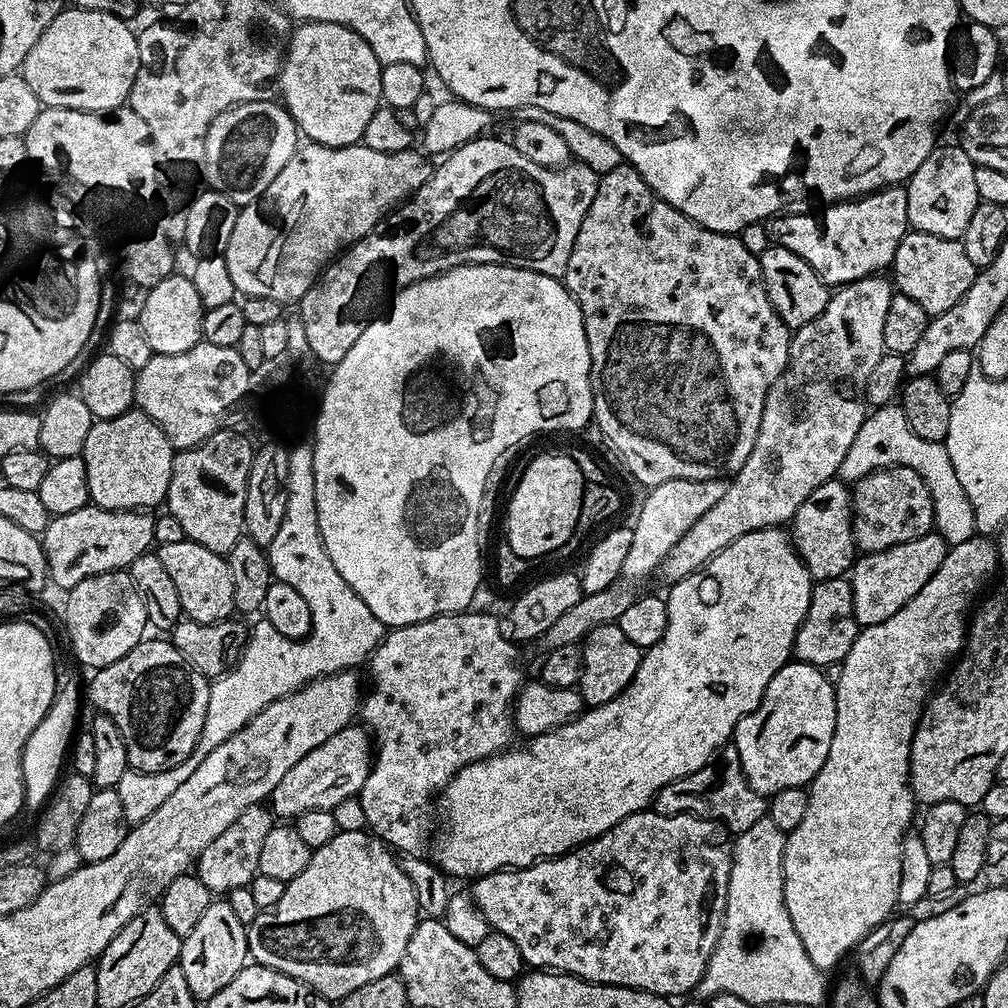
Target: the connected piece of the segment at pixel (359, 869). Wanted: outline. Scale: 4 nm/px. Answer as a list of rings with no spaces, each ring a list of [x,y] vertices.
[[[371,831],[363,832],[337,832],[326,846],[315,849],[302,874],[298,878],[287,881],[284,885],[282,902],[273,908],[265,908],[254,918],[252,924],[247,925],[248,930],[248,954],[255,963],[261,964],[264,968],[273,968],[275,972],[286,974],[295,980],[301,980],[308,984],[320,996],[325,996],[330,1001],[339,1002],[346,994],[358,990],[358,986],[366,986],[383,976],[393,975],[399,969],[402,954],[406,954],[406,942],[410,942],[410,934],[414,934],[416,925],[421,919],[422,913],[418,906],[418,898],[410,878],[402,870],[399,859],[394,855],[393,849],[389,848],[384,841],[373,836]]]

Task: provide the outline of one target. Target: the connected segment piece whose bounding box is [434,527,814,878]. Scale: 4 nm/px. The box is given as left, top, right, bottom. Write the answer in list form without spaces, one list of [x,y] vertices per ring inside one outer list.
[[[779,527],[763,528],[750,534],[742,534],[730,546],[726,546],[716,556],[712,557],[703,568],[698,568],[689,576],[675,581],[666,595],[668,605],[668,621],[662,638],[653,648],[647,649],[641,655],[640,665],[630,681],[621,692],[610,702],[589,707],[587,710],[575,716],[568,724],[561,728],[550,730],[541,736],[533,736],[527,741],[525,748],[513,747],[511,750],[497,752],[495,756],[487,756],[485,760],[479,760],[473,764],[467,764],[458,772],[453,780],[443,788],[438,800],[438,808],[444,811],[446,828],[440,833],[434,842],[434,863],[449,877],[468,876],[475,878],[485,876],[491,872],[503,872],[514,868],[525,868],[538,860],[563,856],[564,853],[579,848],[590,840],[597,840],[604,832],[609,832],[614,825],[622,822],[630,814],[645,811],[655,801],[659,792],[665,791],[669,786],[683,781],[685,776],[696,776],[700,768],[724,743],[733,739],[736,724],[744,716],[749,716],[764,696],[766,686],[774,674],[784,664],[793,659],[796,647],[796,635],[800,624],[806,618],[806,610],[810,606],[813,586],[812,575],[804,561],[796,554],[796,549],[790,543],[787,531]]]

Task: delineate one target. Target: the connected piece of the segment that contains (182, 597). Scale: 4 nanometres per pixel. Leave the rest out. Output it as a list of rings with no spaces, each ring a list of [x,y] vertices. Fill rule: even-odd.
[[[182,539],[178,542],[166,542],[155,549],[157,558],[166,566],[166,574],[170,574],[174,586],[178,590],[178,602],[182,602],[184,616],[194,622],[213,624],[219,620],[227,620],[233,615],[234,578],[230,578],[230,566],[221,553],[206,550],[206,546],[198,546],[198,542]]]

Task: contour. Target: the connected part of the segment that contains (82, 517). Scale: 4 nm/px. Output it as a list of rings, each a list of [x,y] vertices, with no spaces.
[[[95,506],[74,510],[74,514],[51,517],[42,534],[48,580],[61,590],[67,590],[91,576],[127,570],[134,558],[153,547],[155,525],[155,519],[144,510],[115,512]]]

